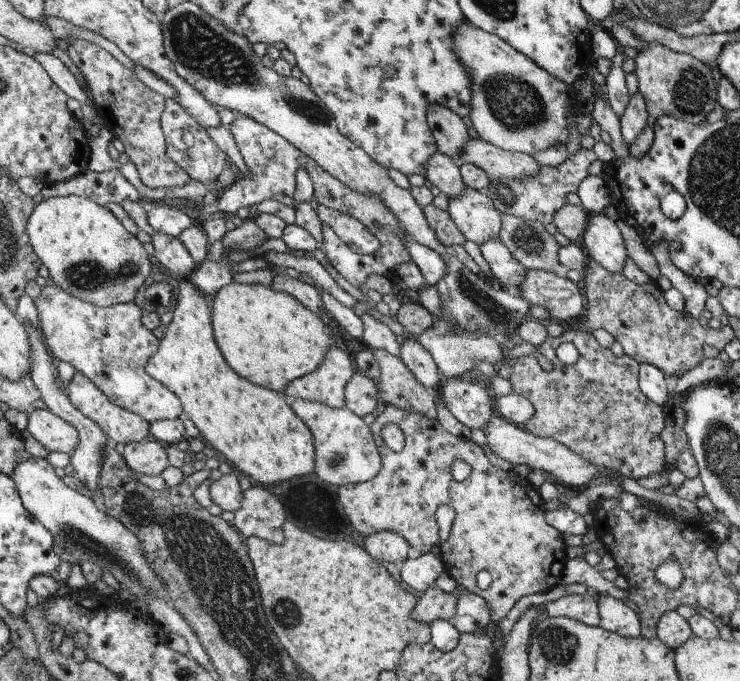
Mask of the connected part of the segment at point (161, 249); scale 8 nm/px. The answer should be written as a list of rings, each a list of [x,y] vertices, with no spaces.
[[[155,232],[151,237],[150,247],[154,254],[154,261],[160,267],[182,277],[192,272],[194,268],[198,268],[187,246],[184,246],[178,237],[159,232]]]

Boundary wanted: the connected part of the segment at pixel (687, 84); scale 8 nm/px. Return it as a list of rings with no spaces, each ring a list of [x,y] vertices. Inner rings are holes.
[[[650,43],[638,52],[635,72],[647,111],[655,119],[662,115],[699,125],[718,103],[718,82],[713,71],[692,55],[677,53],[661,44]]]

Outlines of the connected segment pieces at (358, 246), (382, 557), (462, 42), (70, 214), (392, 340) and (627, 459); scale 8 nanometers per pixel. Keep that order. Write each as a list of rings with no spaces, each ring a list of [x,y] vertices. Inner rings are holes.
[[[318,205],[316,210],[323,225],[328,225],[342,242],[359,255],[369,255],[381,247],[378,237],[360,220],[348,212]]]
[[[380,531],[365,537],[364,549],[377,561],[400,565],[408,559],[410,545],[400,533]]]
[[[466,20],[456,27],[453,39],[453,49],[471,82],[471,109],[468,116],[482,140],[505,151],[529,155],[556,143],[566,145],[568,142],[568,111],[572,110],[574,101],[568,95],[567,84],[554,78],[525,54],[510,46],[508,42],[495,34],[476,28]]]
[[[76,195],[50,197],[36,205],[35,212],[27,221],[27,233],[32,248],[49,270],[49,281],[62,287],[68,294],[82,302],[97,307],[109,307],[119,303],[129,303],[136,298],[140,286],[152,272],[148,254],[140,240],[108,210],[104,204]]]
[[[363,313],[361,319],[363,322],[362,342],[367,348],[373,350],[384,349],[390,354],[399,356],[401,344],[398,344],[398,338],[396,338],[396,335],[388,325],[374,318],[369,313]]]
[[[566,327],[560,337],[548,337],[538,352],[552,363],[552,371],[545,372],[536,356],[523,355],[511,363],[512,374],[508,379],[514,393],[525,396],[535,408],[532,418],[523,426],[535,437],[548,437],[567,446],[573,453],[585,458],[597,467],[615,470],[628,478],[638,480],[642,476],[652,476],[668,466],[665,459],[665,444],[661,437],[666,422],[666,410],[650,400],[639,387],[639,364],[628,355],[614,355],[594,338],[593,333]],[[564,342],[572,342],[578,350],[578,360],[574,366],[562,363],[556,355],[556,348]]]

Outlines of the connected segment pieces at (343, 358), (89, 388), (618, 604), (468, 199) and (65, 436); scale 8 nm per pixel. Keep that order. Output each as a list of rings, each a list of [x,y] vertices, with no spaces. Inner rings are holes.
[[[332,346],[323,364],[314,372],[292,381],[284,394],[290,401],[302,399],[342,408],[345,406],[344,389],[353,372],[350,356]]]
[[[76,371],[72,380],[68,385],[67,396],[70,402],[80,411],[84,416],[90,418],[98,424],[104,431],[106,436],[110,436],[116,442],[126,444],[129,442],[144,441],[148,438],[148,422],[139,414],[126,410],[124,407],[113,403],[111,399],[101,391],[88,377],[85,377],[81,372]]]
[[[612,595],[596,596],[599,608],[599,625],[623,637],[641,636],[641,620],[638,614],[622,600]]]
[[[465,186],[459,197],[449,198],[446,211],[467,240],[481,245],[499,238],[501,212],[484,190]]]
[[[50,409],[28,413],[27,429],[50,453],[71,454],[78,448],[79,434],[69,422],[56,416]]]

